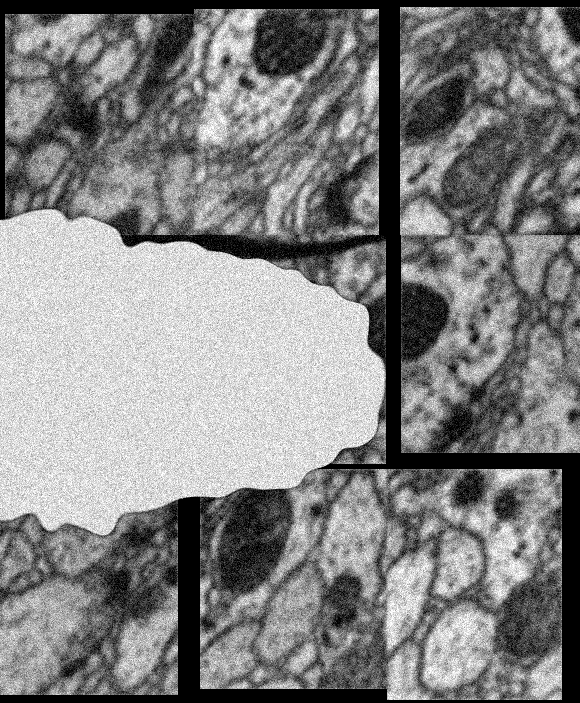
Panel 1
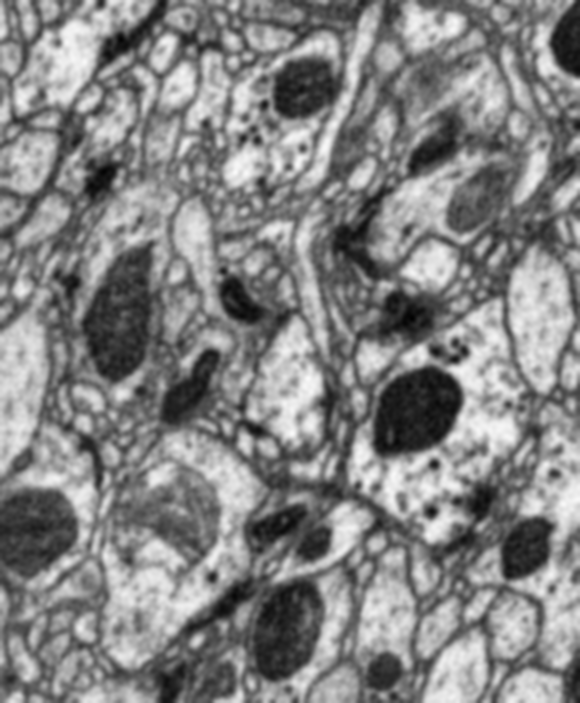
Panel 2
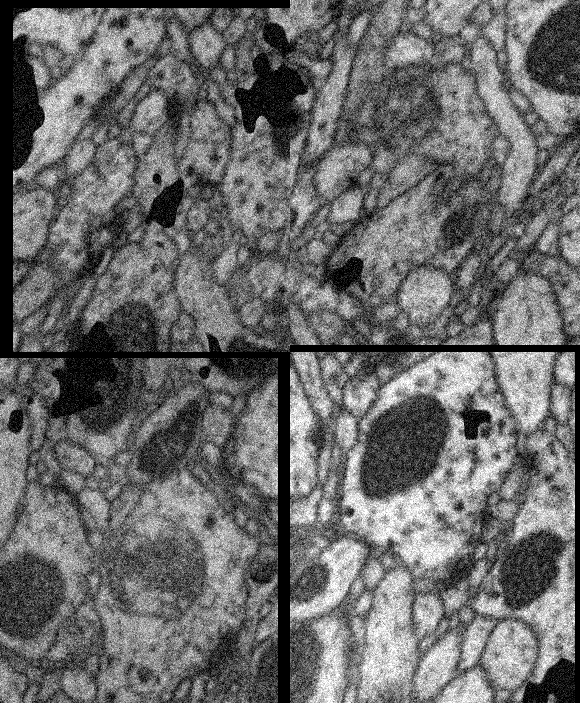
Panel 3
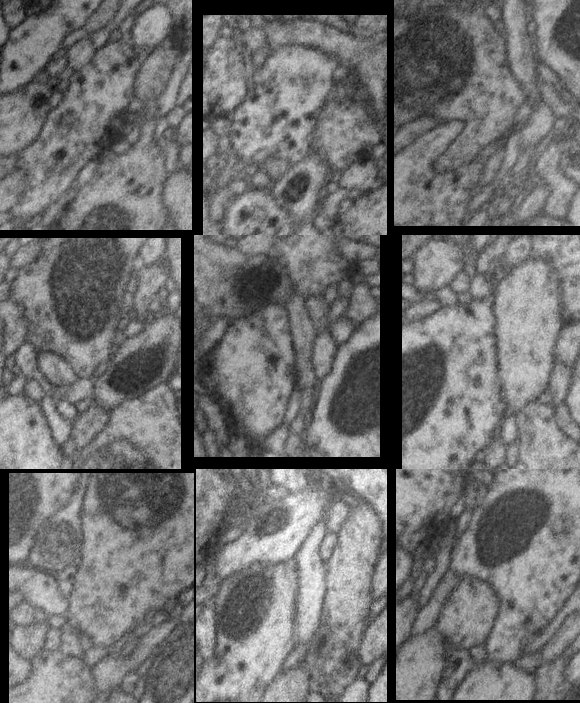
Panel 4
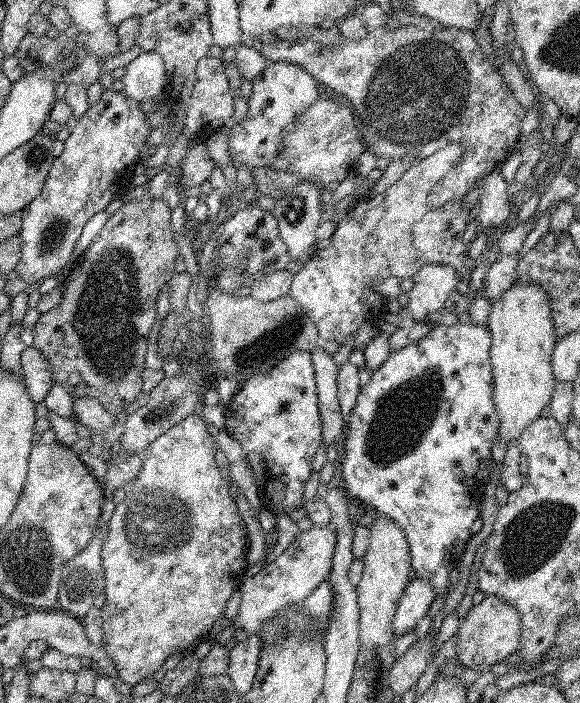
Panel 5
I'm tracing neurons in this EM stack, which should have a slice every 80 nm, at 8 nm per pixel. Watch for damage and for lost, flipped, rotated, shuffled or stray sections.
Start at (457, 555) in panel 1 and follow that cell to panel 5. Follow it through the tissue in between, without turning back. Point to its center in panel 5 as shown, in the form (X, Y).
(492, 630)

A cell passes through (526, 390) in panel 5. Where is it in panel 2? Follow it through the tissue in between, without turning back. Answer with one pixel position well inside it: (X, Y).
(540, 310)

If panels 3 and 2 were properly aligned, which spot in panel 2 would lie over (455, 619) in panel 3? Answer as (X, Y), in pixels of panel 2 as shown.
(452, 591)

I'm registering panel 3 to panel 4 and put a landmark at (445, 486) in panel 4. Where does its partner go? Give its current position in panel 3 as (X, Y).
(463, 533)

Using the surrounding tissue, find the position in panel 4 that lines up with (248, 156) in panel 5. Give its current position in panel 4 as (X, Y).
(255, 140)

